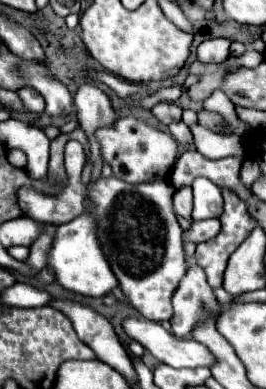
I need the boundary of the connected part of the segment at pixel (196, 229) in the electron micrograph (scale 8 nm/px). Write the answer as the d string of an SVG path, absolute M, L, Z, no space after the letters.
M199 220L199 222L193 222L193 226L187 234L187 240L199 244L199 242L215 238L219 232L221 232L221 222L219 220Z

